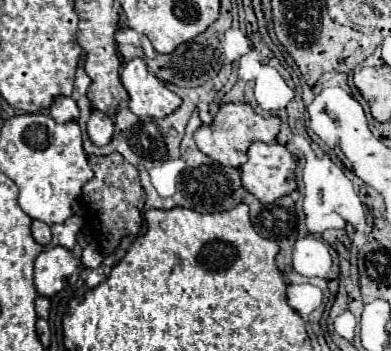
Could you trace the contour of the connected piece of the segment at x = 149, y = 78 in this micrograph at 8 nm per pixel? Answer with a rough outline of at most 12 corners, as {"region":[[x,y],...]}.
{"region":[[129,61],[121,81],[137,117],[161,119],[181,99],[149,73]]}

